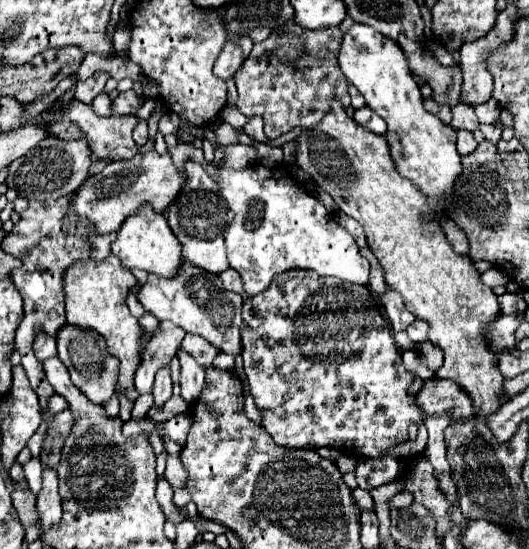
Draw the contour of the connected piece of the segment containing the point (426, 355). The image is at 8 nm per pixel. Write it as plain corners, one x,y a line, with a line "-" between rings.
419,343
415,349
403,353
403,365
423,381
433,379
441,363
443,363
443,353
437,351
437,347
431,343

